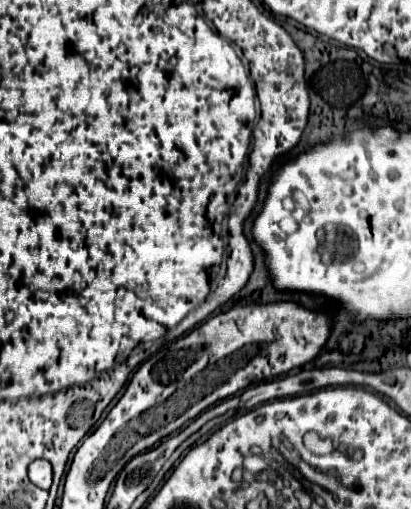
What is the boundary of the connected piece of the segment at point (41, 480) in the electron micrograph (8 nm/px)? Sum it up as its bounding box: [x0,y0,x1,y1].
[29,458,51,490]

